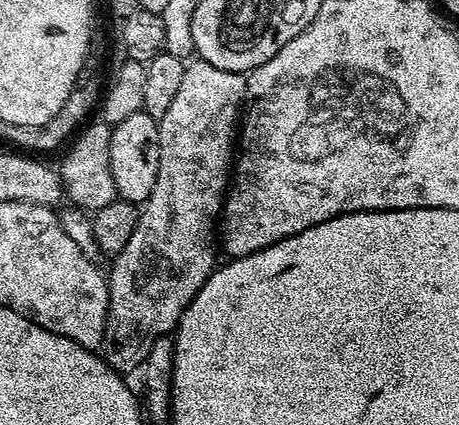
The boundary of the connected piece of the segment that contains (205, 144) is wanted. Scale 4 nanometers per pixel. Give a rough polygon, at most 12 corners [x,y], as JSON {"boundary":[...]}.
{"boundary":[[198,58],[158,121],[156,186],[108,286],[138,358],[216,267],[247,77]]}

